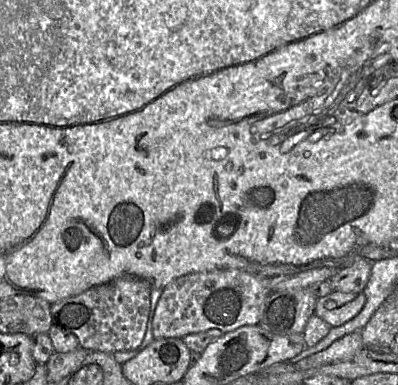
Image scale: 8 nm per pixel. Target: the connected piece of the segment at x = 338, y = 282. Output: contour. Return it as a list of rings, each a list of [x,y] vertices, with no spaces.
[[[356,257],[330,278],[334,291],[359,293],[364,290],[371,275],[372,262]]]

